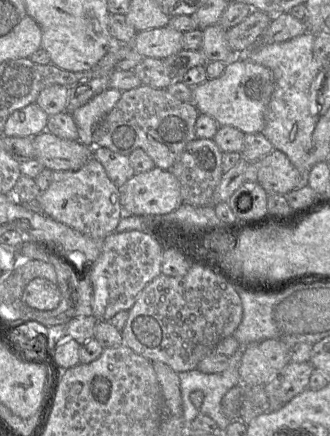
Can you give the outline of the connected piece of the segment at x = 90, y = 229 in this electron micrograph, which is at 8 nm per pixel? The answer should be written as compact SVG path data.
M91 158L77 171L53 171L49 187L40 193L36 202L39 210L46 216L96 240L103 240L116 231L124 215L119 188L95 158Z

